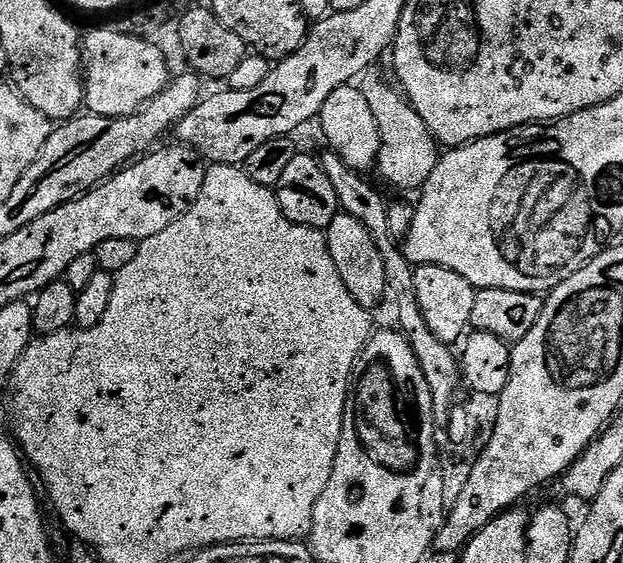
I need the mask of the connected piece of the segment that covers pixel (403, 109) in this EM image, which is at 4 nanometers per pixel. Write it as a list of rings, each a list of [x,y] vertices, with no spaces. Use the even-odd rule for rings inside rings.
[[[375,71],[366,74],[360,84],[360,89],[368,100],[369,107],[372,108],[373,119],[377,119],[381,131],[381,151],[378,155],[377,171],[395,188],[416,192],[433,173],[433,168],[440,159],[441,149],[410,102],[394,84],[391,85],[375,74]]]

